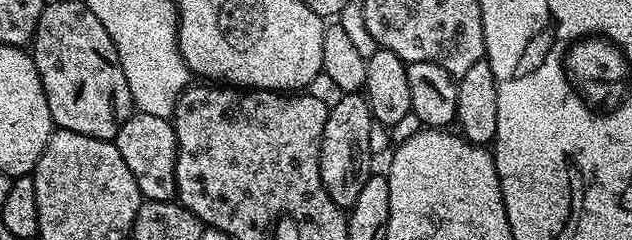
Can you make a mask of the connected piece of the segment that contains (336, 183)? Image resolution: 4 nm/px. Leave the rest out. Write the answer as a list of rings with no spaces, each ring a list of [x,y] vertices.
[[[345,93],[340,96],[342,99],[337,104],[329,107],[327,125],[323,125],[323,137],[321,138],[321,156],[319,157],[319,177],[323,181],[323,189],[335,201],[335,205],[342,209],[351,209],[359,197],[359,189],[367,185],[371,168],[369,168],[369,150],[373,147],[373,127],[375,120],[369,101],[361,93]]]

